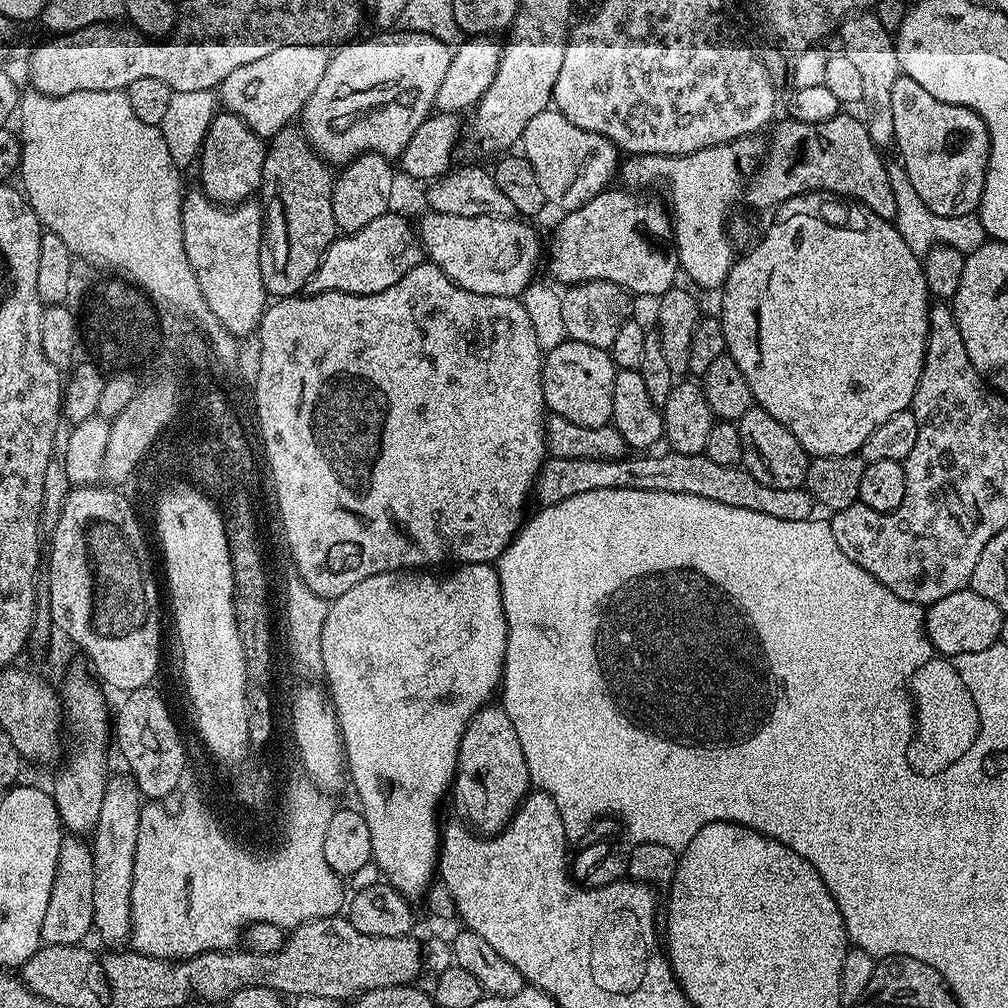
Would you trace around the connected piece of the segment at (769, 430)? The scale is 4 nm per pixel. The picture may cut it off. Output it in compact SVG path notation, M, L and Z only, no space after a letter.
M754 406L742 414L738 427L742 438L742 466L750 475L758 478L762 486L798 488L803 485L809 454L798 442L798 438L794 438L794 434L790 434L790 430L778 422L778 418L770 418L766 410Z

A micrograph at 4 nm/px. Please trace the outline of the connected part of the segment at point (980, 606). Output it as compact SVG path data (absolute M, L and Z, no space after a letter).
M966 587L960 592L946 594L946 598L927 605L924 629L928 641L935 646L941 656L957 656L986 650L990 645L997 643L1005 619L1006 613L998 610L998 606L990 602L990 598L982 598L982 594L973 592L971 587Z

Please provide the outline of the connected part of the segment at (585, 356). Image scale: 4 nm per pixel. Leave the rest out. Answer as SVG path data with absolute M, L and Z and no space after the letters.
M566 338L558 346L547 349L544 356L542 386L547 411L578 426L605 427L611 421L614 410L614 378L617 371L605 349Z

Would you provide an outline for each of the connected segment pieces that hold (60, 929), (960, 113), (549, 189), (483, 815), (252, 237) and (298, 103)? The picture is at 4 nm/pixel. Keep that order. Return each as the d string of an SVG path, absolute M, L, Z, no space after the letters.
M65 838L58 854L58 870L50 890L50 906L42 917L41 941L44 944L70 946L80 944L93 931L94 925L94 858L92 846L84 838Z
M900 75L894 82L894 90L890 101L890 106L894 110L894 134L896 135L895 151L900 151L899 159L904 165L906 174L910 178L914 191L918 193L918 198L922 198L922 202L926 202L926 206L930 206L930 210L934 210L934 214L939 216L971 216L979 209L980 199L982 198L982 190L986 186L986 170L988 169L988 159L990 158L990 134L986 122L974 110L970 110L966 106L954 106L950 102L938 102L938 98L934 98L934 94L926 94L926 90L922 90L922 86L918 86L918 82L914 82L914 78L906 75Z
M555 110L537 114L527 124L522 137L522 155L525 160L530 162L534 175L538 178L538 186L542 186L545 201L551 207L553 204L554 207L560 208L559 210L564 212L572 212L578 206L590 202L590 198L605 191L613 183L622 163L622 156L616 145L610 143L605 136L574 126L574 122L570 122L563 114Z
M496 702L479 708L464 731L458 750L456 779L450 789L450 800L456 803L456 812L460 815L457 817L477 833L495 837L521 808L531 784L526 754L522 754L522 742L518 742L510 714Z
M185 191L182 202L182 236L186 246L186 258L198 278L198 286L209 310L227 332L243 338L257 331L264 310L270 303L268 291L262 282L260 269L260 241L264 234L264 213L259 203L245 202L235 206L217 204L203 191Z
M278 46L271 54L265 54L246 66L238 66L221 82L218 100L227 111L248 121L250 130L262 138L277 136L292 120L303 113L310 94L322 82L330 59L325 46Z

